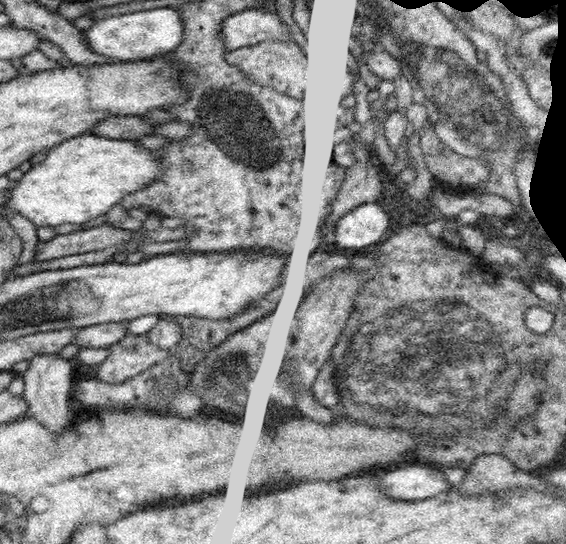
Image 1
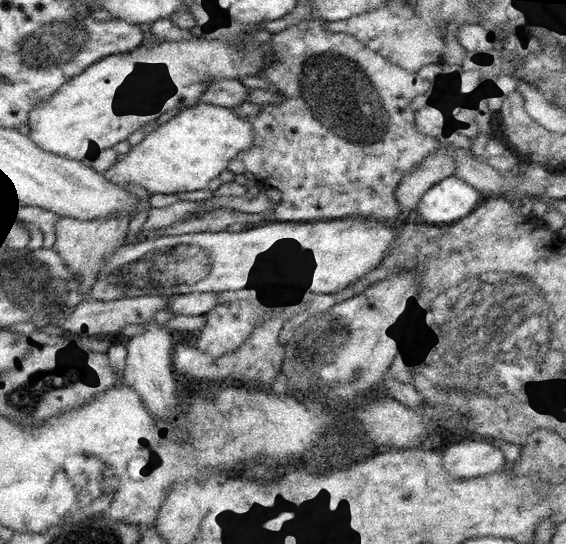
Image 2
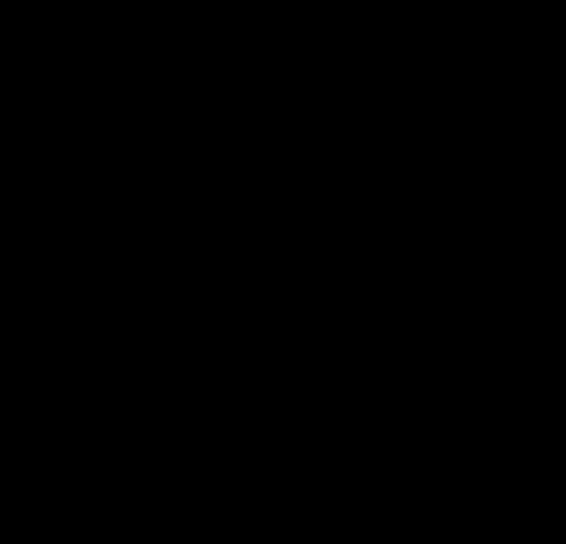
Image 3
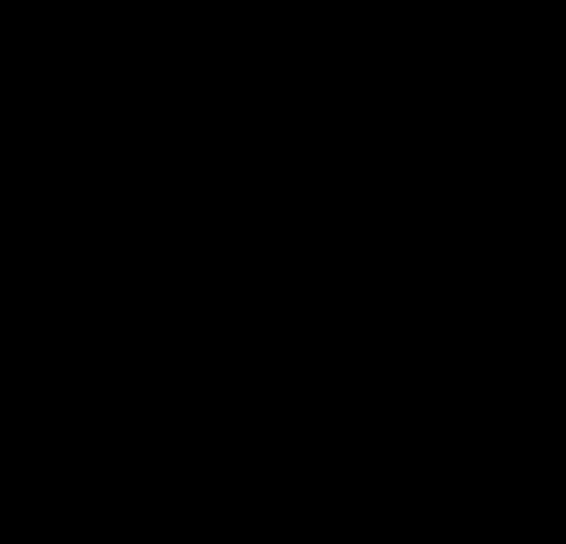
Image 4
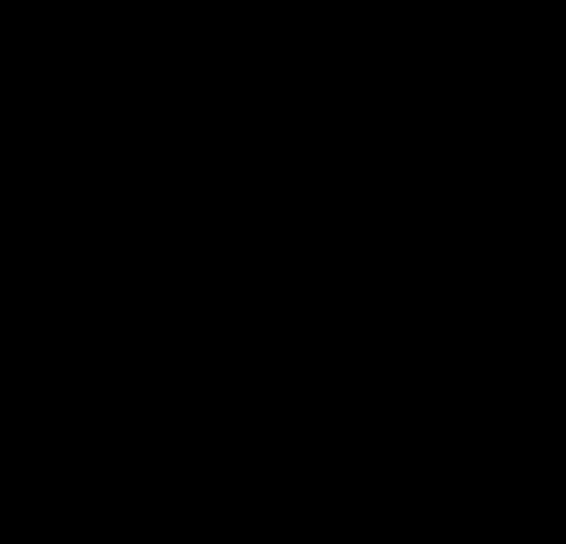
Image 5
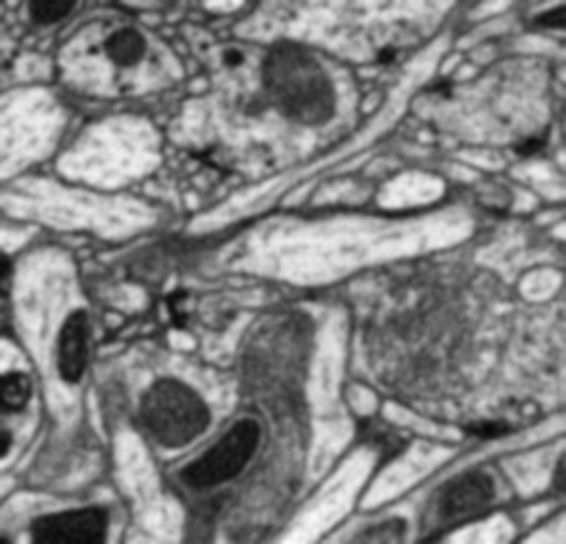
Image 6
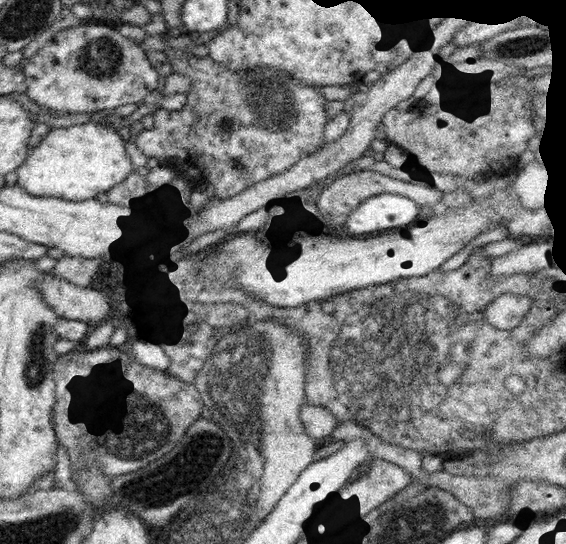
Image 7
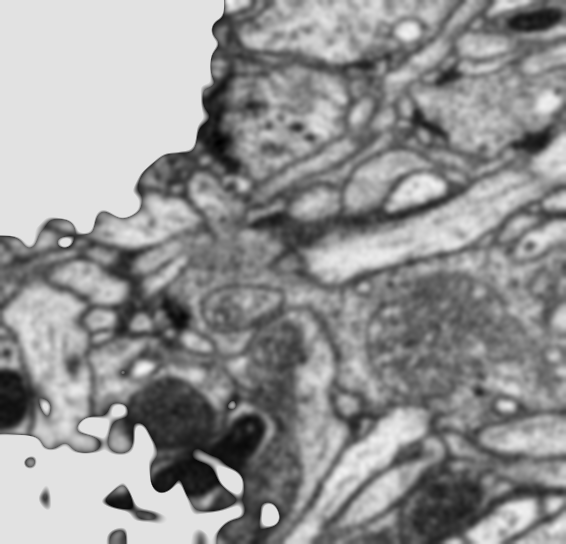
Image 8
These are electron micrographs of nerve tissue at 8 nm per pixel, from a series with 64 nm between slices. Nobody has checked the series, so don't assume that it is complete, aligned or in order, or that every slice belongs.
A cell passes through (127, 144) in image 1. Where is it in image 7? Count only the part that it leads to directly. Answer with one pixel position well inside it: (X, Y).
(73, 164)

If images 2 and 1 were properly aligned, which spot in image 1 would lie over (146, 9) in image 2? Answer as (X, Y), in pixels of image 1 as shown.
(19, 43)

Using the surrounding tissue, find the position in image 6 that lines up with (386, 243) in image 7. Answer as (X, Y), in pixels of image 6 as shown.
(419, 220)

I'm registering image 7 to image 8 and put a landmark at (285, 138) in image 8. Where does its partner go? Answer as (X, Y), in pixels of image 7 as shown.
(256, 156)

